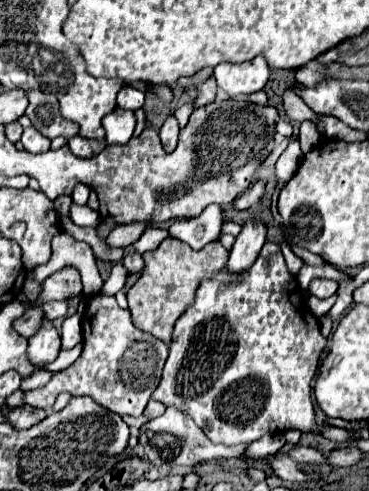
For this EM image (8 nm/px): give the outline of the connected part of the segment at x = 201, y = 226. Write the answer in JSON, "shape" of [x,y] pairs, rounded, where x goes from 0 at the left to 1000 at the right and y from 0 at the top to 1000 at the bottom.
{"shape":[[[572,415],[572,420],[556,424],[556,432],[539,444],[474,448],[469,460],[458,464],[458,477],[469,485],[485,485],[491,493],[512,497],[518,505],[539,509],[556,497],[566,497],[583,485],[593,485],[599,460],[604,460],[599,424],[588,415]]]}

